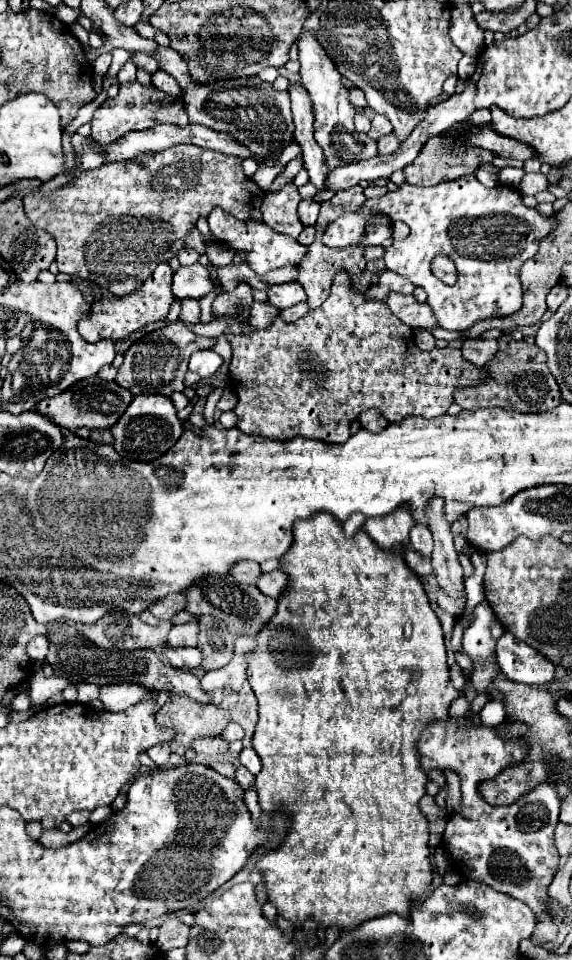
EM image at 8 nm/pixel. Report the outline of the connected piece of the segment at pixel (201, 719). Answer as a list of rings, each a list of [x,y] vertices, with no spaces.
[[[171,697],[155,715],[161,729],[175,731],[175,743],[191,747],[191,741],[221,735],[229,723],[229,711],[217,705],[199,705],[191,699]]]

